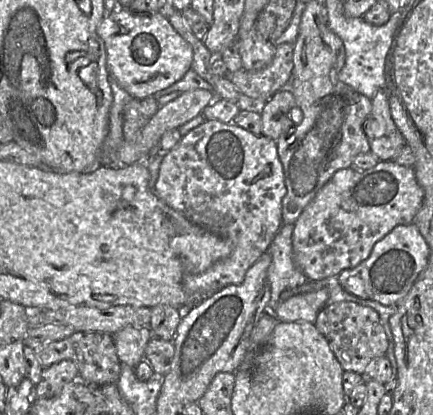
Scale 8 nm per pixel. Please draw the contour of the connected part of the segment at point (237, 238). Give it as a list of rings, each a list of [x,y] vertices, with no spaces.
[[[206,120],[204,123],[192,129],[188,134],[183,136],[178,144],[174,147],[174,149],[165,153],[160,165],[159,176],[156,182],[155,193],[157,194],[157,196],[168,206],[183,214],[190,222],[201,226],[211,233],[225,239],[227,242],[230,243],[231,246],[231,254],[227,258],[217,261],[203,273],[186,273],[184,275],[183,287],[188,294],[190,306],[195,305],[198,302],[210,297],[211,295],[217,293],[228,285],[237,285],[243,282],[248,269],[255,262],[257,262],[265,252],[267,252],[273,238],[275,237],[276,233],[283,223],[282,200],[286,192],[287,189],[284,180],[283,166],[278,156],[276,141],[264,135],[255,135],[239,127],[233,122],[223,123],[218,120]]]

